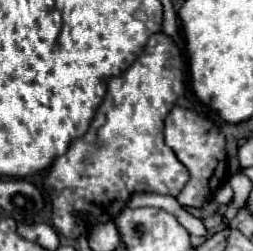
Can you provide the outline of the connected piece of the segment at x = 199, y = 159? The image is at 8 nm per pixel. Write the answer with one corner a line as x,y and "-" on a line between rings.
173,107
165,117
165,143
175,151
177,159
189,169
191,179
185,189
179,193
177,201
183,207
203,207
213,193
223,185
225,171
227,171
227,157
225,157
225,137
219,133
213,121
207,121
197,113

